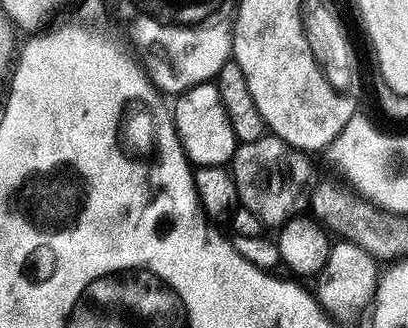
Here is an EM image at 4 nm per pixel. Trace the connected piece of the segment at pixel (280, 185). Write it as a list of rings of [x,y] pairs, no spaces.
[[[266,135],[254,141],[242,141],[233,153],[231,172],[237,188],[237,200],[240,208],[251,211],[261,221],[262,226],[280,227],[291,218],[304,214],[311,205],[311,182],[313,169],[302,150],[288,145],[283,139]]]

